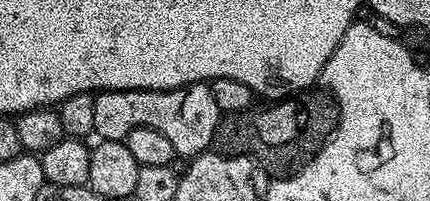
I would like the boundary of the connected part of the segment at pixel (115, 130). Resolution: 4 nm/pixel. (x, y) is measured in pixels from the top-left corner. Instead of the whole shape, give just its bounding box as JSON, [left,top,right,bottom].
[93,83,220,157]

